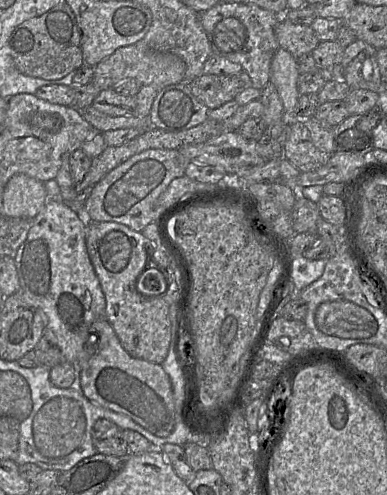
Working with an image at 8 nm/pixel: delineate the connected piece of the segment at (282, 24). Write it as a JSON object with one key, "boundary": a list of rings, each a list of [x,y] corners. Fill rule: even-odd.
{"boundary":[[[281,18],[275,27],[279,48],[283,48],[296,59],[311,54],[320,42],[310,25],[292,23]]]}

